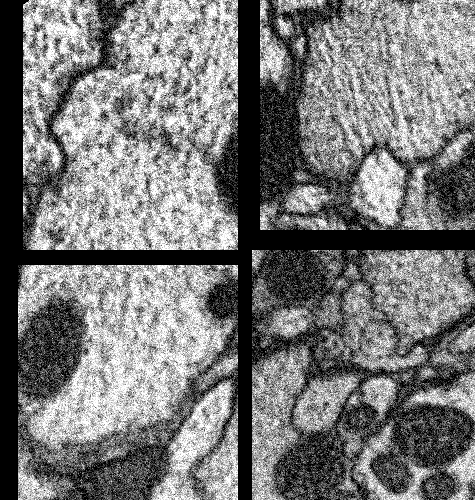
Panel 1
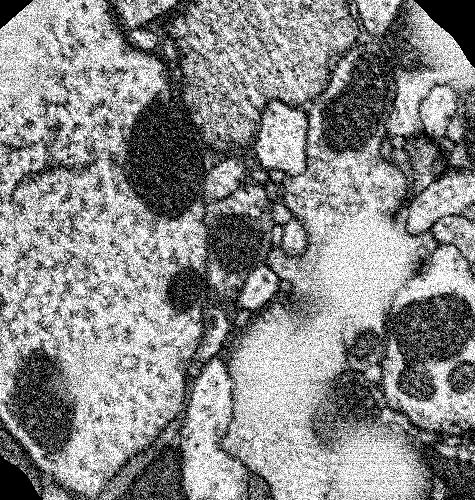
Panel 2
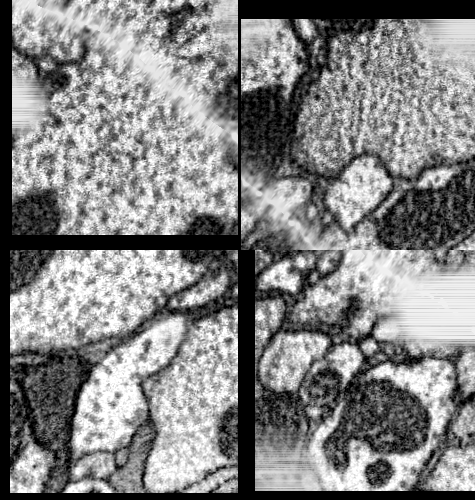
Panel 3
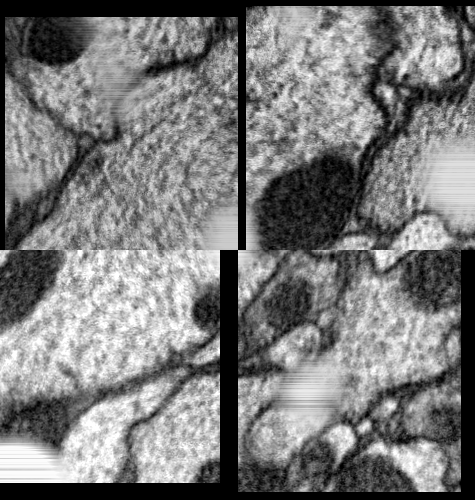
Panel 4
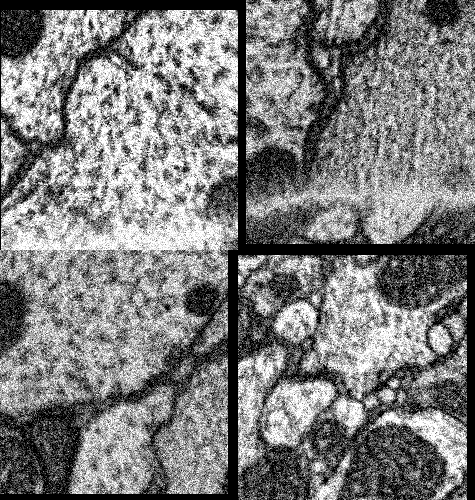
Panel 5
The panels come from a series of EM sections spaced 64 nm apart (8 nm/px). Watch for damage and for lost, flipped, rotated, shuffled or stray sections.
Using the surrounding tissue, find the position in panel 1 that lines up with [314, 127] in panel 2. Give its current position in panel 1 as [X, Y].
[416, 187]

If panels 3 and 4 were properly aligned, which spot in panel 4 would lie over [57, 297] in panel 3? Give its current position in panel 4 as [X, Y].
[49, 332]

